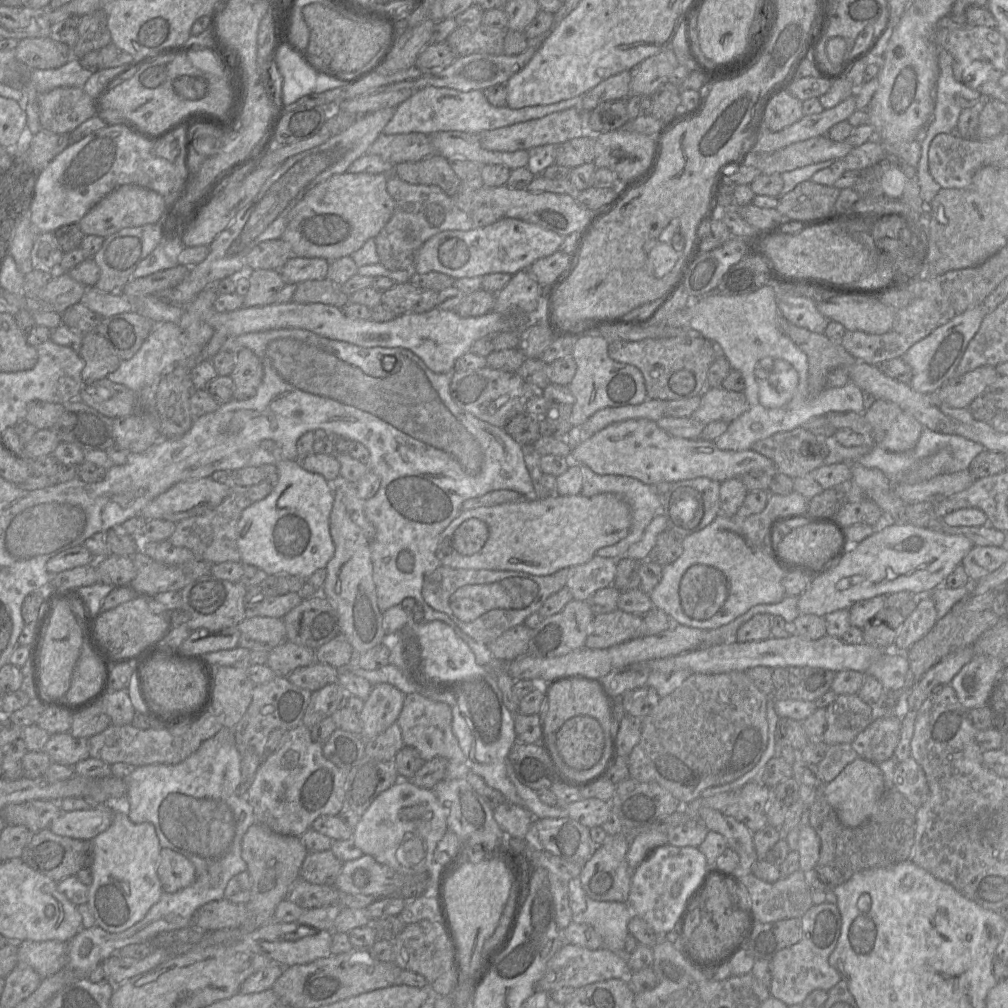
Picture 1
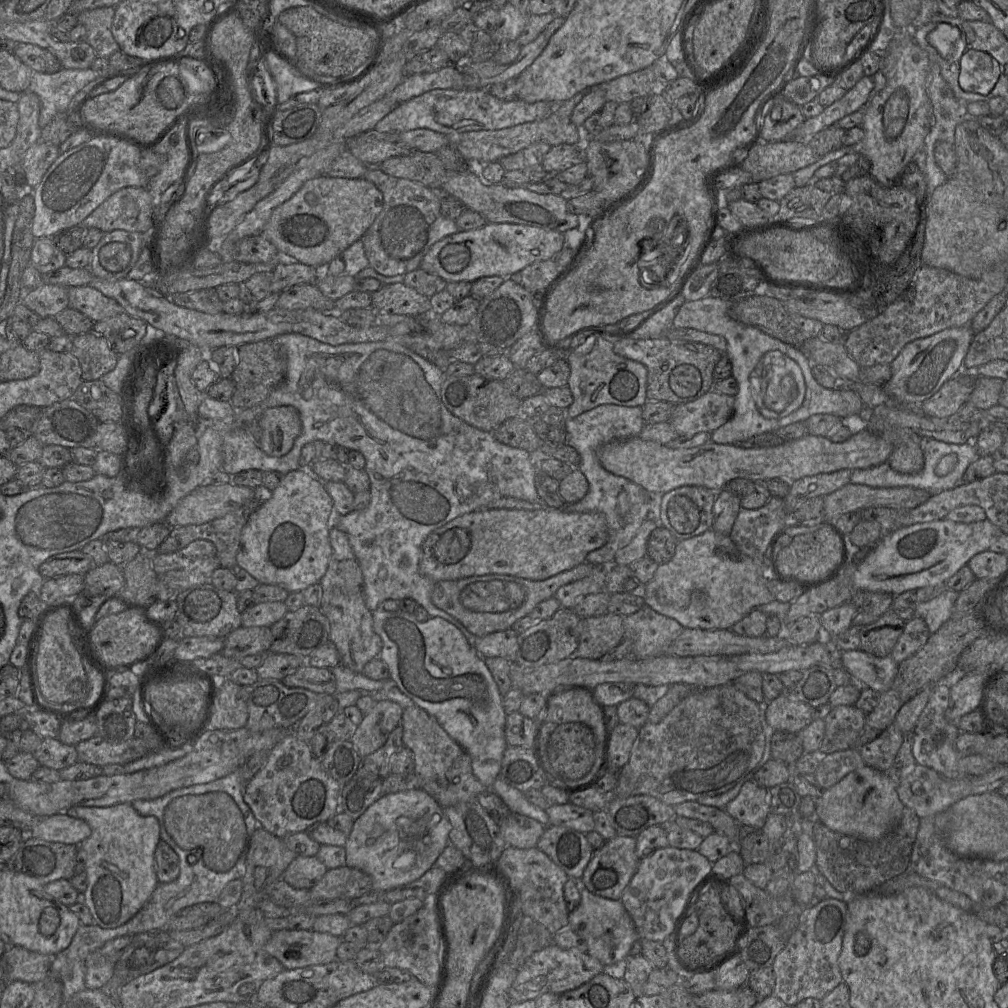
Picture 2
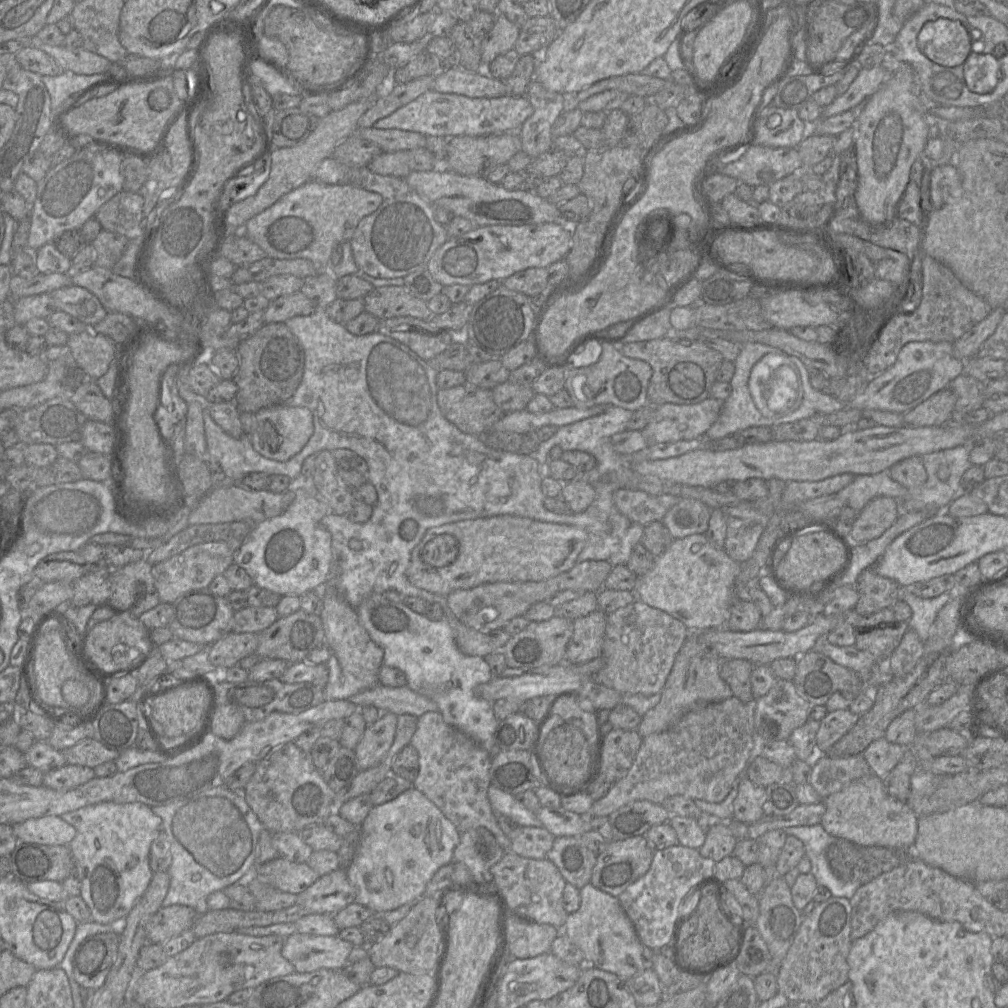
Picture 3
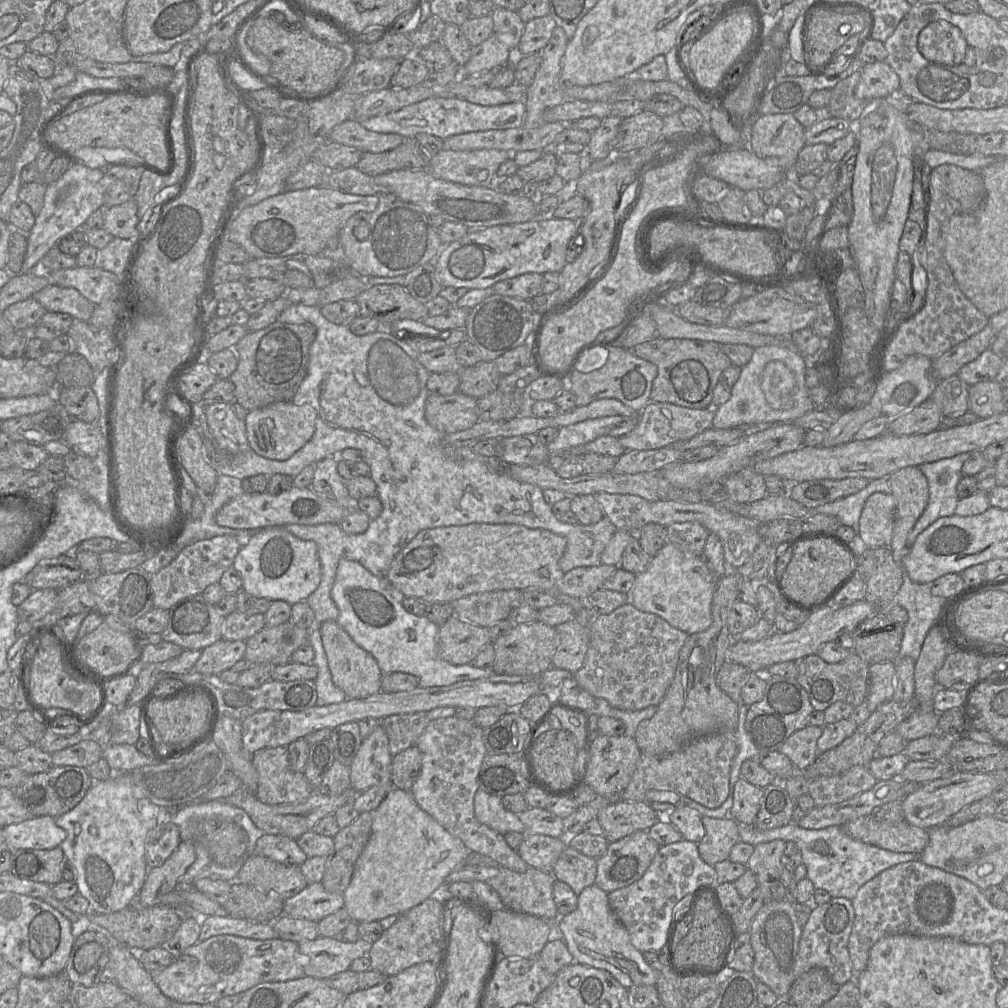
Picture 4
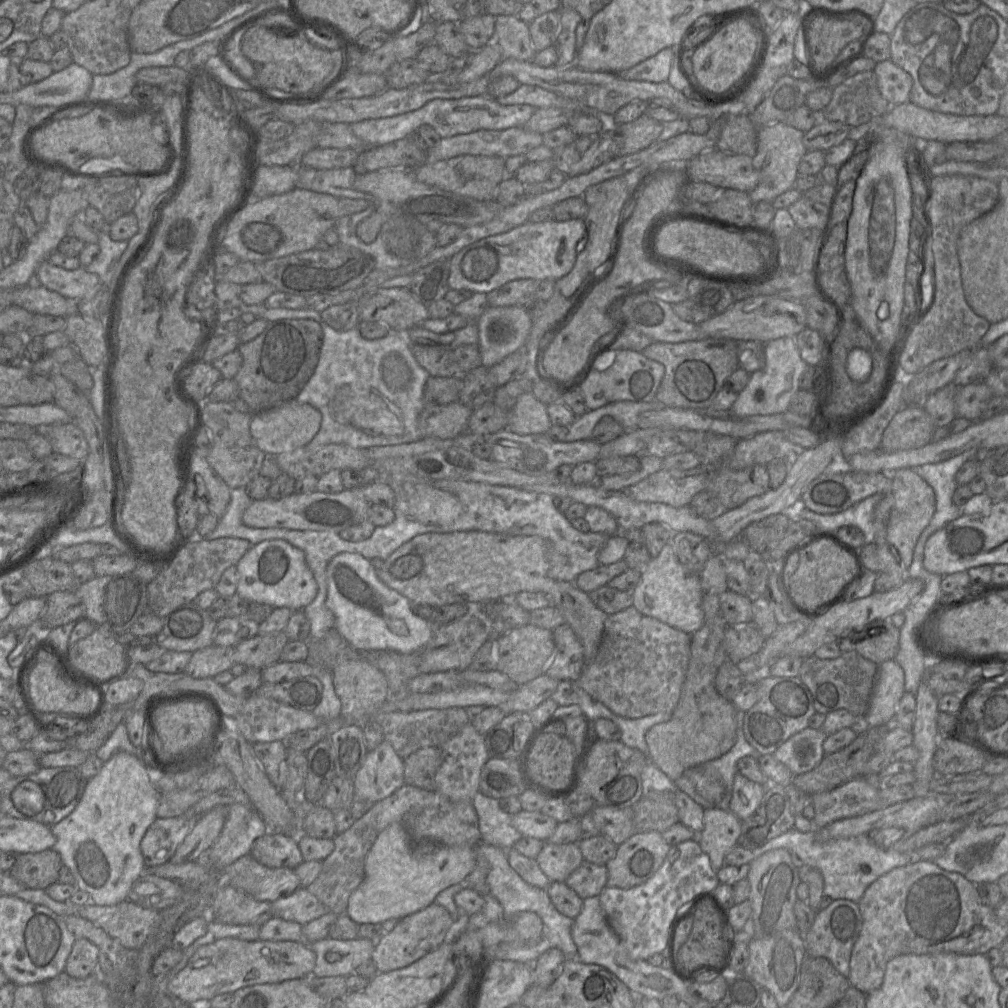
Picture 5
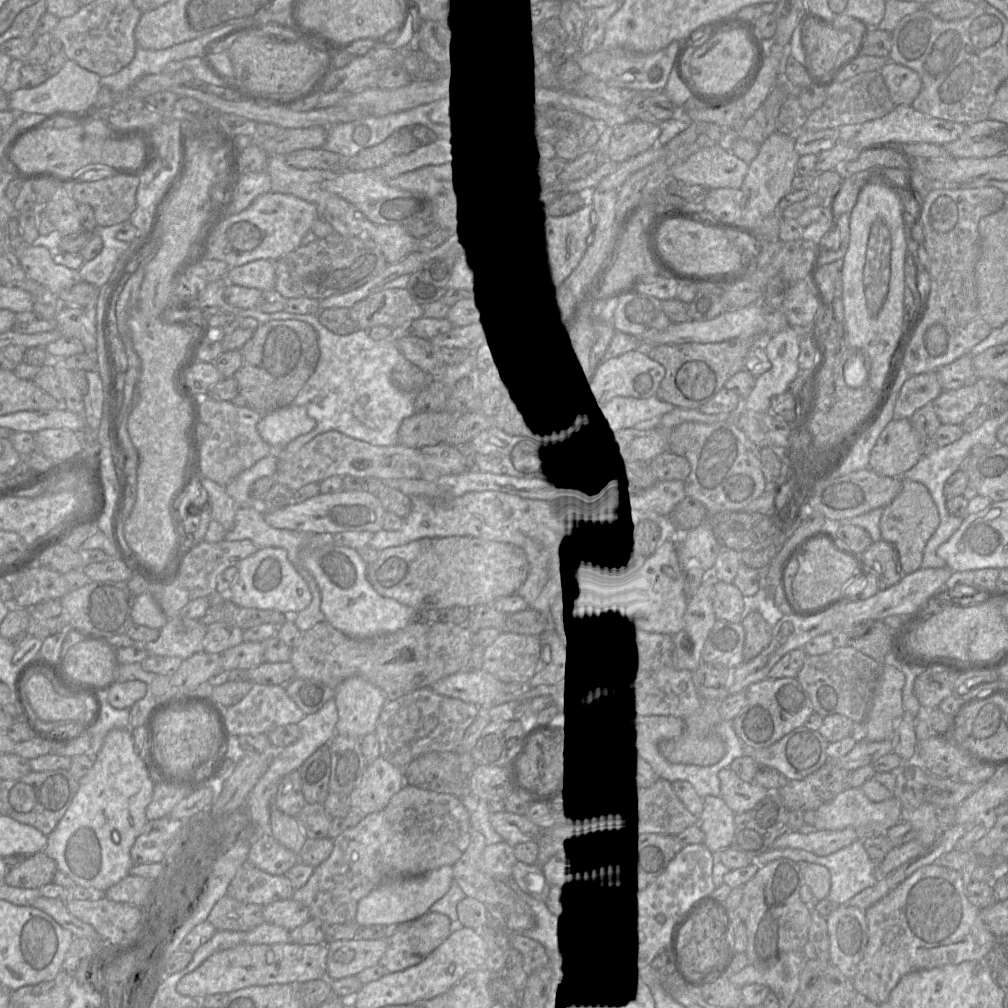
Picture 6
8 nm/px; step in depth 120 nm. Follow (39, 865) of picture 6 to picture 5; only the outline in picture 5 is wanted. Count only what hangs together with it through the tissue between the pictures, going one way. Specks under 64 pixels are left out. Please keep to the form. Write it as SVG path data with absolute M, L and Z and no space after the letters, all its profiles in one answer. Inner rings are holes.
M54 849L17 856L9 874L25 888L46 890L58 882L61 857Z

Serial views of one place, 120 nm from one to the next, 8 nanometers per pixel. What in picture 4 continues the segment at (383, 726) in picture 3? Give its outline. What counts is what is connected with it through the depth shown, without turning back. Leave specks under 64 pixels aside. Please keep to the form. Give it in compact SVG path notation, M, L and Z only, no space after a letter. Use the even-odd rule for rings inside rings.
M381 725L365 738L351 765L351 787L361 793L374 786L391 786L393 756Z

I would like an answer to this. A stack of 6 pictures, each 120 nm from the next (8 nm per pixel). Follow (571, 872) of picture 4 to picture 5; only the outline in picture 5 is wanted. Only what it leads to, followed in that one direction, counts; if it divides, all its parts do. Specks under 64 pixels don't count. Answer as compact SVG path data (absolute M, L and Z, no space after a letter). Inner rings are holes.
M584 860L565 881L581 899L599 896L606 887L607 869L605 865L598 865Z

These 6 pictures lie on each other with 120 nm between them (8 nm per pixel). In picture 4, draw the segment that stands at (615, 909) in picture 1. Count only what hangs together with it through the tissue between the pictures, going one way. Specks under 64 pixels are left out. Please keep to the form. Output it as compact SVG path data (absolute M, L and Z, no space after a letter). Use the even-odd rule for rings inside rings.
M593 884L578 895L577 908L558 917L558 932L562 933L562 940L575 963L608 971L625 988L656 986L657 971L645 962L642 952L631 943L627 930L610 909L607 894Z

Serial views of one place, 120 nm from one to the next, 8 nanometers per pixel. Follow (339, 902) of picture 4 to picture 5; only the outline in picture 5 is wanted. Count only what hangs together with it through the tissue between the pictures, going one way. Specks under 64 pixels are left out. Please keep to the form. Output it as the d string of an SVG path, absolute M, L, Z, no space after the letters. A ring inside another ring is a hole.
M301 887L286 898L271 903L273 917L304 926L323 916L327 908L307 888Z

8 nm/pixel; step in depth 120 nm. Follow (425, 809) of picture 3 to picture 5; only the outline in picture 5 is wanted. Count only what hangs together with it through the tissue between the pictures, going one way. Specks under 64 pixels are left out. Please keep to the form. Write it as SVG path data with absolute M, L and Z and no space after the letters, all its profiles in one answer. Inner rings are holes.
M392 823L378 835L367 853L364 863L364 879L351 893L345 914L359 925L402 919L429 906L442 890L466 879L475 867L474 848L435 844L418 845L411 841L401 824Z

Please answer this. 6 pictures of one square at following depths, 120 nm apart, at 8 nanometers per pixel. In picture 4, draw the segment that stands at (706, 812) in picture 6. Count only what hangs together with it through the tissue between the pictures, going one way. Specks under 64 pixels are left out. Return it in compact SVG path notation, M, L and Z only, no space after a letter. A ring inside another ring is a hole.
M701 818L705 834L697 844L701 859L709 865L729 859L732 847L740 841L737 821L734 818Z

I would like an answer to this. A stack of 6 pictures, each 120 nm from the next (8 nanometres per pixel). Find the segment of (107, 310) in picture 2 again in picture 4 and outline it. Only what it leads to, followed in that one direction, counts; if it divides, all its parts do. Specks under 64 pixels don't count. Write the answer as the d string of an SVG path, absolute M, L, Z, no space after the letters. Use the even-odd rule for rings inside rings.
M49 284L32 296L47 312L69 314L73 319L87 321L95 305L72 287Z

